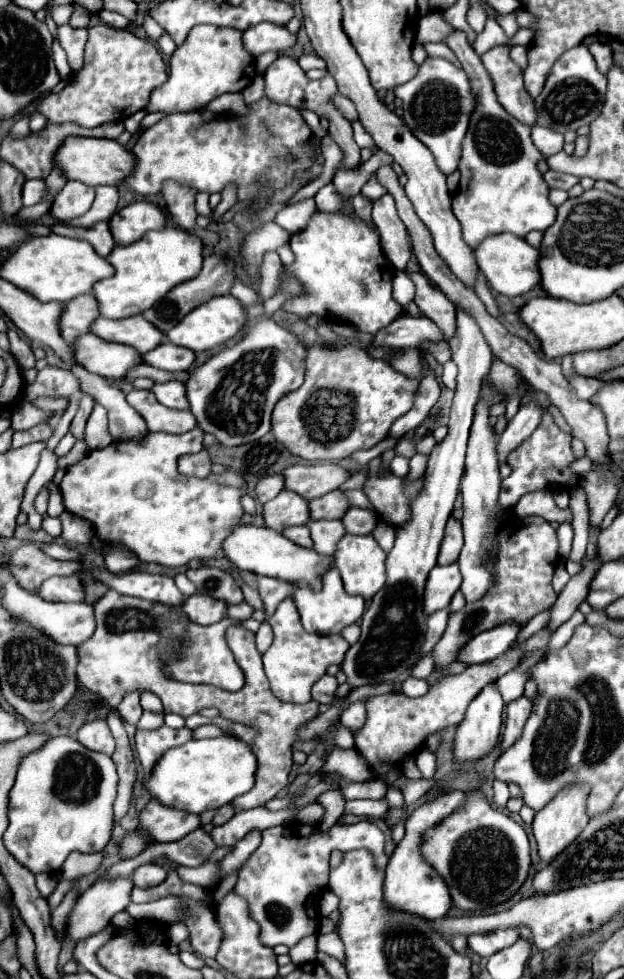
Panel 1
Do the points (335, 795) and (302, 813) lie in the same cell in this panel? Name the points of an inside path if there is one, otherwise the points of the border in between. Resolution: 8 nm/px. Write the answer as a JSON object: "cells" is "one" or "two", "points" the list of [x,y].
{"cells":"two","points":[[317,826],[323,821],[325,815],[325,807],[318,801]]}

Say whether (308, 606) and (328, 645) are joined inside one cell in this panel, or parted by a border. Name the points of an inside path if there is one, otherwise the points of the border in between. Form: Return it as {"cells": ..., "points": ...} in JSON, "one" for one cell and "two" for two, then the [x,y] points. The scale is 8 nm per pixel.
{"cells":"two","points":[[293,595],[295,604],[297,605],[297,610],[300,614],[301,624],[307,632],[310,632],[311,634],[322,635],[341,635]]}

